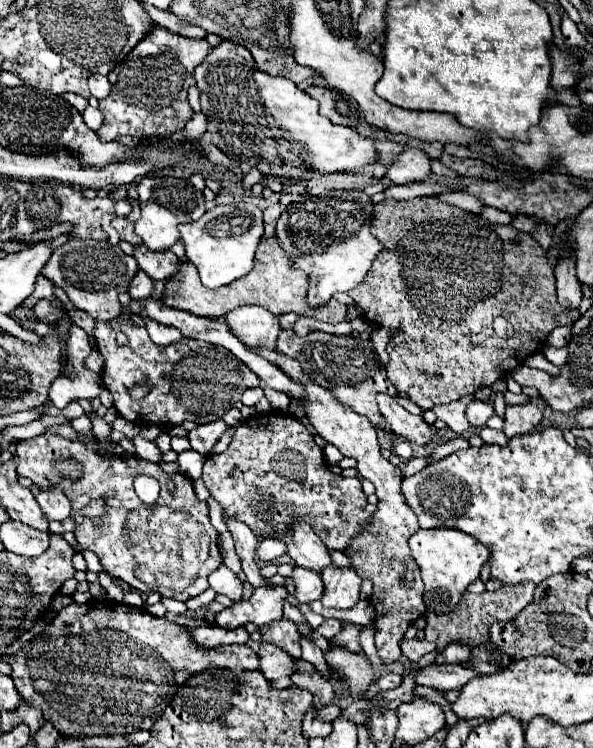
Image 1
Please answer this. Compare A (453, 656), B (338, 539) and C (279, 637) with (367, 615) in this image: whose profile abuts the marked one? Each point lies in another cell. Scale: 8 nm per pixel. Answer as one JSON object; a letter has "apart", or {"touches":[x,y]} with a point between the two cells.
{"A":"apart","B":"apart","C":"apart"}

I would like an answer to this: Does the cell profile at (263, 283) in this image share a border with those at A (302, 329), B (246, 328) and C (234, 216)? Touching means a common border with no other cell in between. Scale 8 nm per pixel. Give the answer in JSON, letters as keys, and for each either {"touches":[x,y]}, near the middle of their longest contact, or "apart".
{"A":{"touches":[313,317]},"B":{"touches":[255,305]},"C":{"touches":[233,280]}}

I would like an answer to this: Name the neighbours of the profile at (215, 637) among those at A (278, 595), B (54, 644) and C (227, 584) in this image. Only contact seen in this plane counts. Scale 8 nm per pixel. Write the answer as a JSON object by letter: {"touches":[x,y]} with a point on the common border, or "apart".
{"A":{"touches":[226,627]},"B":{"touches":[211,647]},"C":"apart"}

